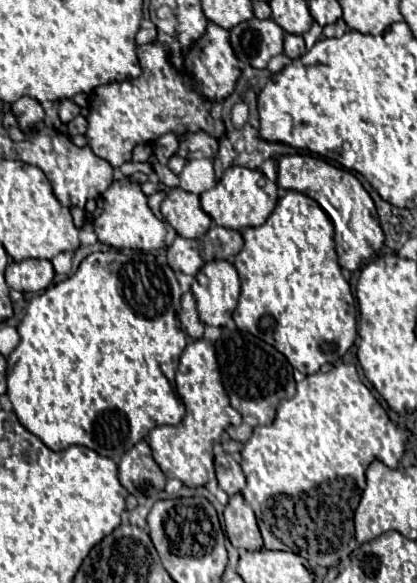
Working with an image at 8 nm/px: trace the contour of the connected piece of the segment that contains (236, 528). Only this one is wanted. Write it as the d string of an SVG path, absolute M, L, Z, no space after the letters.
M241 493L231 497L223 515L225 515L225 531L233 547L243 547L249 551L263 549L263 539L255 521L255 513L243 501Z

